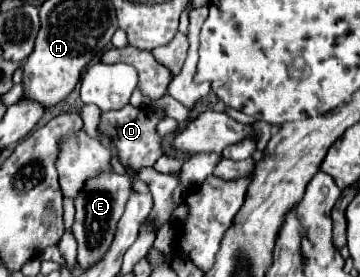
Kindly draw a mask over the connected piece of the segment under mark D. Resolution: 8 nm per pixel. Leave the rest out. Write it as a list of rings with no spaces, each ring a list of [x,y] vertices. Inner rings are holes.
[[[127,104],[121,110],[101,112],[99,130],[115,146],[117,156],[119,156],[119,162],[125,168],[131,168],[131,170],[137,170],[139,172],[145,166],[153,166],[165,154],[165,150],[161,146],[161,136],[157,134],[157,124],[163,118],[165,118],[165,110],[163,108],[155,108],[151,104],[141,104],[141,106]]]

